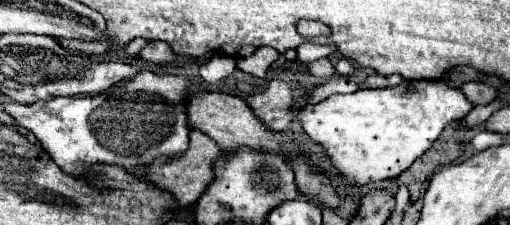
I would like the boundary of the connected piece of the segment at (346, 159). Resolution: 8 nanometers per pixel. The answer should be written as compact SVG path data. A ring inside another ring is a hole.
M415 80L395 88L363 88L353 94L333 94L319 104L301 108L297 118L305 134L327 152L345 186L365 186L405 172L431 148L447 124L465 118L471 108L473 104L461 90L445 82Z

